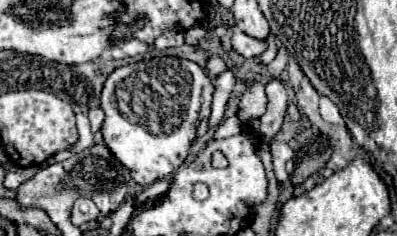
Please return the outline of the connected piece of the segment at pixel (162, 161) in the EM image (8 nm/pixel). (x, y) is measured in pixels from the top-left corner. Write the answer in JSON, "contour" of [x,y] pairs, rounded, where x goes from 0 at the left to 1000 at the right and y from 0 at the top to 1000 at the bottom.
{"contour":[[[433,237],[353,254],[343,271],[307,280],[272,322],[257,390],[257,466],[267,483],[257,525],[262,602],[277,644],[327,720],[343,780],[378,788],[383,771],[443,729],[443,712],[469,678],[504,508],[529,492],[534,390],[539,364],[499,271]]]}

